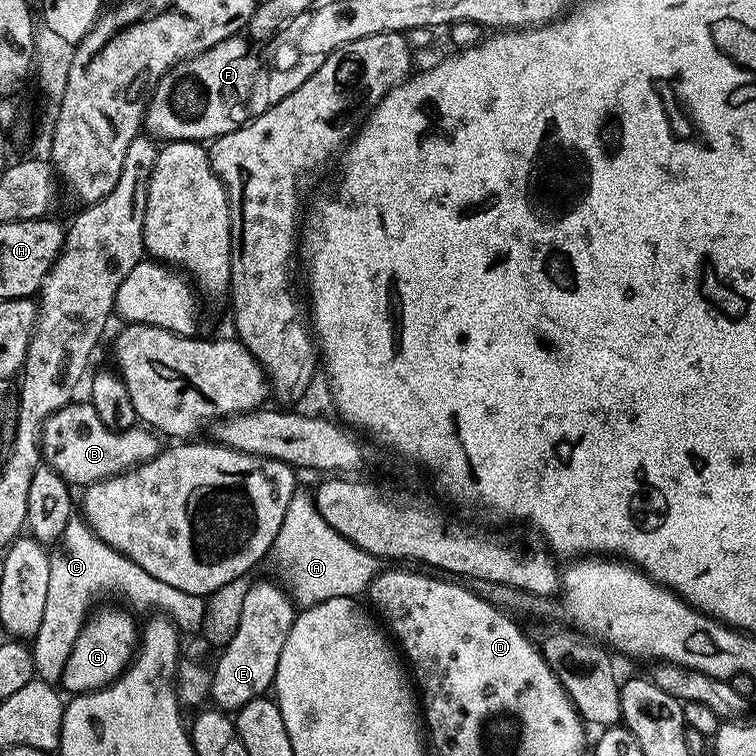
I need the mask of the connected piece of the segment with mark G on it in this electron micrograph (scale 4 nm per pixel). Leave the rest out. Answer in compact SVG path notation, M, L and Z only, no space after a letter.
M104 608L96 614L84 625L66 662L59 681L65 693L79 694L92 692L95 688L107 688L123 674L135 657L138 647L138 624L136 628L135 618L124 608Z

